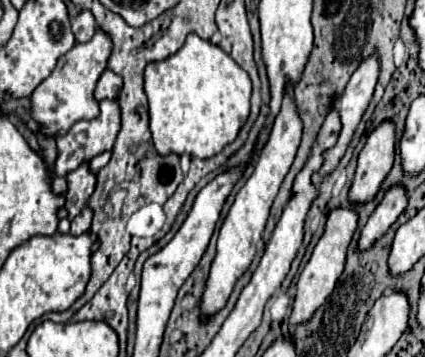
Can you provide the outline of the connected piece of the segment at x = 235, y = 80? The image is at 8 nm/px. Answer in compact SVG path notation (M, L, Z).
M189 34L185 44L161 62L149 62L145 66L145 94L149 100L149 130L153 136L155 150L161 156L167 154L191 154L197 158L211 158L225 144L233 142L249 116L249 98L251 98L251 80L249 74L219 46Z

